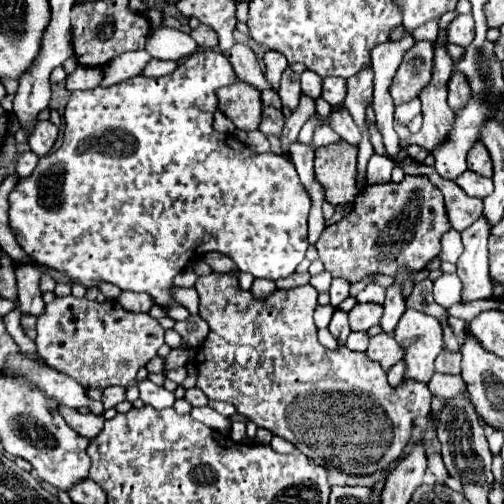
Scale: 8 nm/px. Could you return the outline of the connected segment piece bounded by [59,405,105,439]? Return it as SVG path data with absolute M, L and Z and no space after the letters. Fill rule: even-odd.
M59 407L59 413L63 415L63 419L67 421L67 425L77 431L81 437L87 437L87 439L93 439L101 429L103 429L103 417L97 417L93 413L89 415L81 415L79 411L75 409L69 409L69 407Z

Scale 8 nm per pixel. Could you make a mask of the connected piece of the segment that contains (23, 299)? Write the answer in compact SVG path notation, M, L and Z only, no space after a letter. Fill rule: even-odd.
M15 261L15 277L17 277L17 297L21 303L21 313L41 315L43 313L43 299L39 291L39 277L41 271L31 261Z

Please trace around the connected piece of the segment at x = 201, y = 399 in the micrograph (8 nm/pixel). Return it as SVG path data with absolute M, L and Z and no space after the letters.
M193 387L193 389L189 389L187 393L185 393L185 399L193 405L193 407L203 407L203 405L207 405L209 403L209 399L203 395L203 391L199 391L197 387Z

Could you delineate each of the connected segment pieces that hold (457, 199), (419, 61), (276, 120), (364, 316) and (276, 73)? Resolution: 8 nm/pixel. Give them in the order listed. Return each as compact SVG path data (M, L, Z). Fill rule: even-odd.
M395 163L395 165L401 167L405 175L425 175L435 187L439 187L439 191L445 197L447 215L449 215L449 221L451 221L453 229L465 231L467 227L471 227L481 217L483 201L465 195L463 189L455 181L443 179L433 167L425 167L423 169L423 165L415 165L415 163L409 163L409 165Z
M419 41L403 59L395 83L391 85L391 95L395 105L401 105L419 95L419 91L429 83L433 67L433 43Z
M263 107L263 119L261 119L261 125L259 125L259 131L269 135L279 135L281 129L283 129L283 111L275 109L275 107Z
M359 303L349 311L349 327L351 331L367 331L377 325L383 315L383 307L375 303Z
M267 51L265 57L263 57L263 61L265 61L265 67L267 67L267 71L265 71L267 83L271 85L273 91L277 91L281 73L283 73L285 67L287 67L287 59L283 59L283 55L279 55L279 53L275 53L275 51Z

